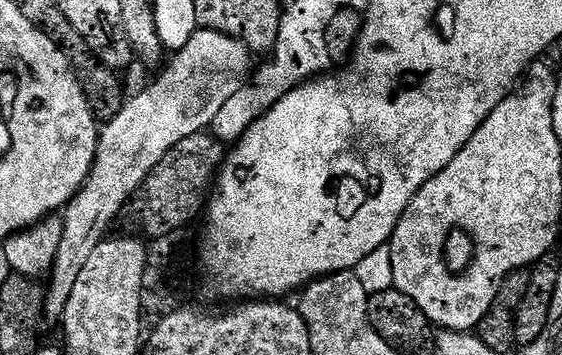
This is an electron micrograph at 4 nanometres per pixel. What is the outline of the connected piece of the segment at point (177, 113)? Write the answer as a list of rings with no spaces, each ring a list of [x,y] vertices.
[[[202,27],[196,29],[193,39],[189,39],[185,47],[174,50],[172,57],[175,58],[162,66],[163,74],[148,89],[141,90],[136,97],[128,96],[119,114],[102,126],[95,162],[87,181],[62,210],[61,247],[45,285],[48,318],[62,318],[65,303],[69,303],[69,295],[73,295],[73,283],[77,283],[85,262],[112,232],[111,224],[118,219],[122,209],[128,208],[149,171],[153,171],[181,139],[210,130],[213,119],[217,119],[217,111],[237,95],[252,72],[252,54],[241,42]]]

